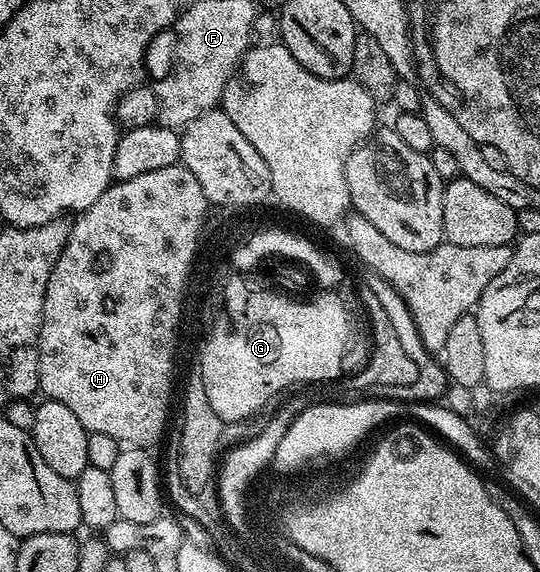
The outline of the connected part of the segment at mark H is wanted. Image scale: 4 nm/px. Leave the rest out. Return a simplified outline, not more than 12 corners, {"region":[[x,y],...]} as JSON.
{"region":[[112,181],[49,272],[39,390],[151,448],[203,196]]}

